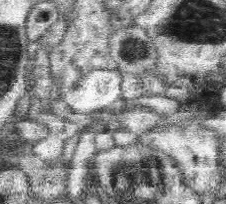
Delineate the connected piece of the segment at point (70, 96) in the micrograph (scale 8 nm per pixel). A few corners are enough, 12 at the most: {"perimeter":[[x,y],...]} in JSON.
{"perimeter":[[96,68],[63,100],[92,113],[122,96],[122,73]]}

